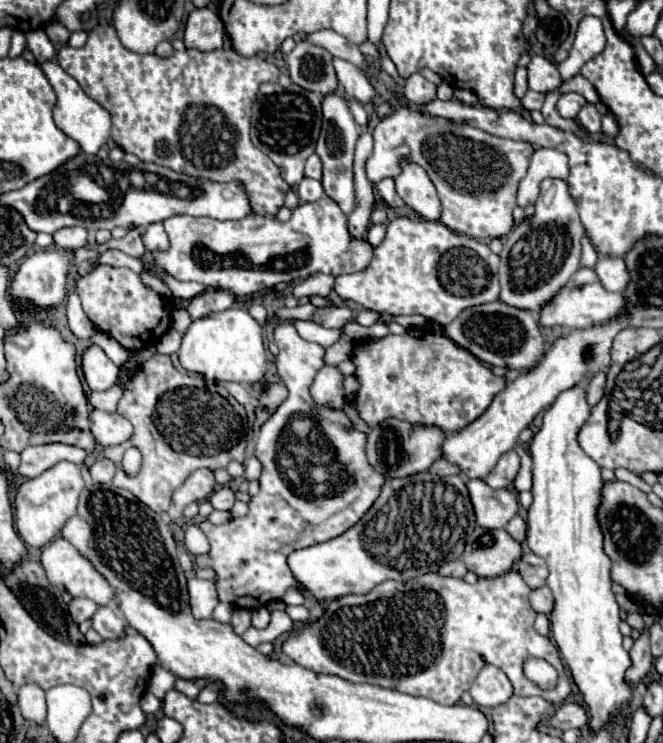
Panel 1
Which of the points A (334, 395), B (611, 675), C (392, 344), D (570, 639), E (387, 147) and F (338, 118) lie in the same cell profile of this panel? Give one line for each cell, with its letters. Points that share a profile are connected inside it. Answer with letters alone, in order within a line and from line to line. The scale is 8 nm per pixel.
A
B D
C
E
F

